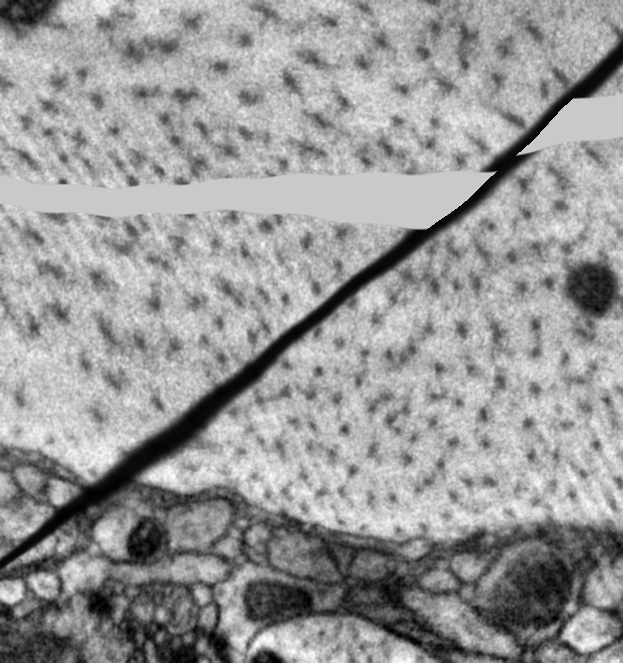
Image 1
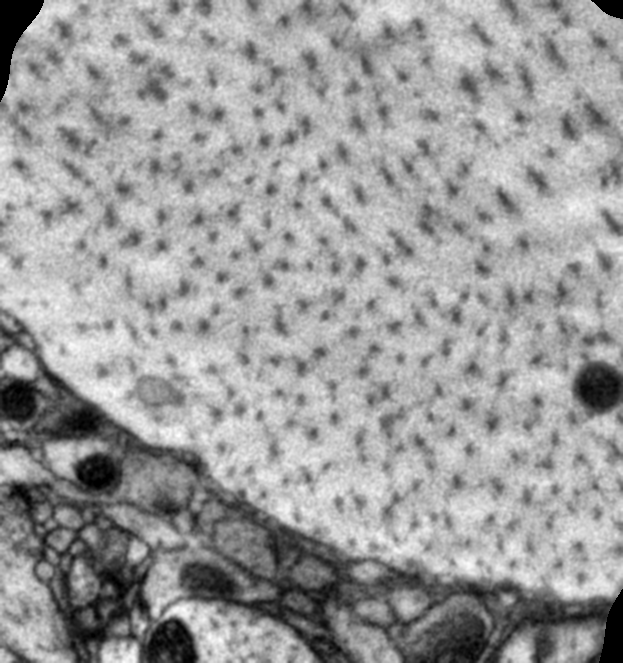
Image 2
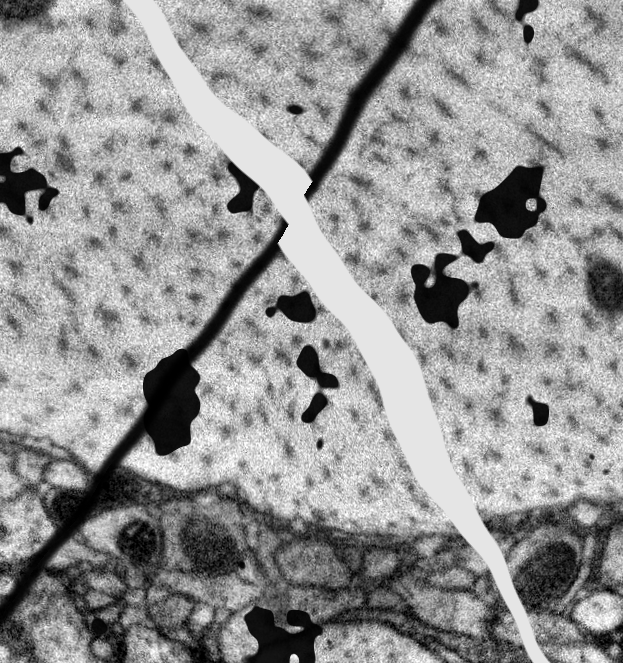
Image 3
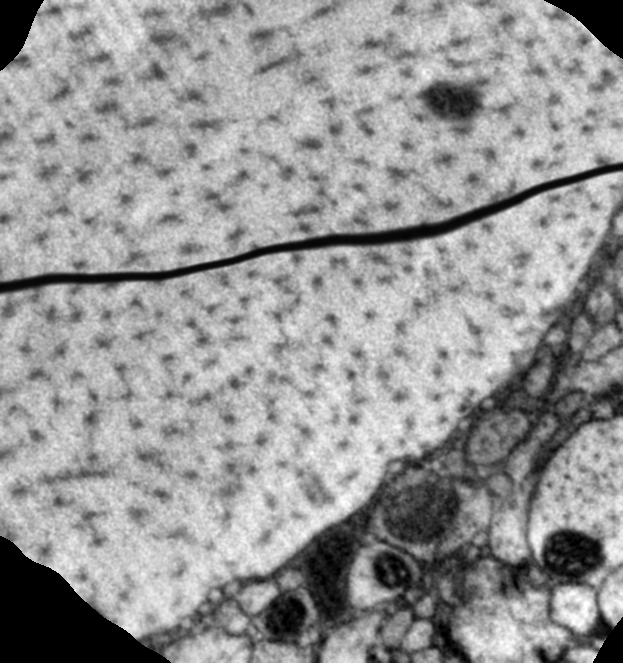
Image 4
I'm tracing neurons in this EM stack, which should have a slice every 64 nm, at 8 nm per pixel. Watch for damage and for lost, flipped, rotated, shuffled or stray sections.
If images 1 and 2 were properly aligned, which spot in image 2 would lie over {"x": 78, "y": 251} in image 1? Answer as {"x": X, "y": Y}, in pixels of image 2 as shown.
{"x": 116, "y": 169}

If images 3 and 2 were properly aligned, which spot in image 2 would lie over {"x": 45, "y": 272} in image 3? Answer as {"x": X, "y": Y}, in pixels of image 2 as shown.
{"x": 94, "y": 178}

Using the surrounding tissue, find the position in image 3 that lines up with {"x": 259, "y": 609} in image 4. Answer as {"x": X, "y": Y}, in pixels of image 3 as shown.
{"x": 63, "y": 484}

